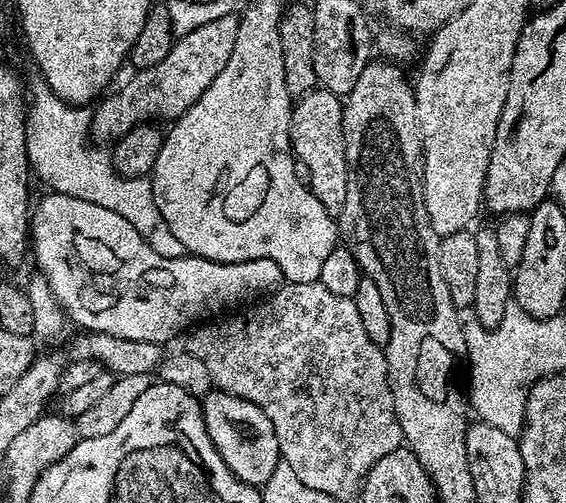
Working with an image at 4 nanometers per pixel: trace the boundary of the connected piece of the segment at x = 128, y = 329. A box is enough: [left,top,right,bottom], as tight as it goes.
[30,192,285,346]

